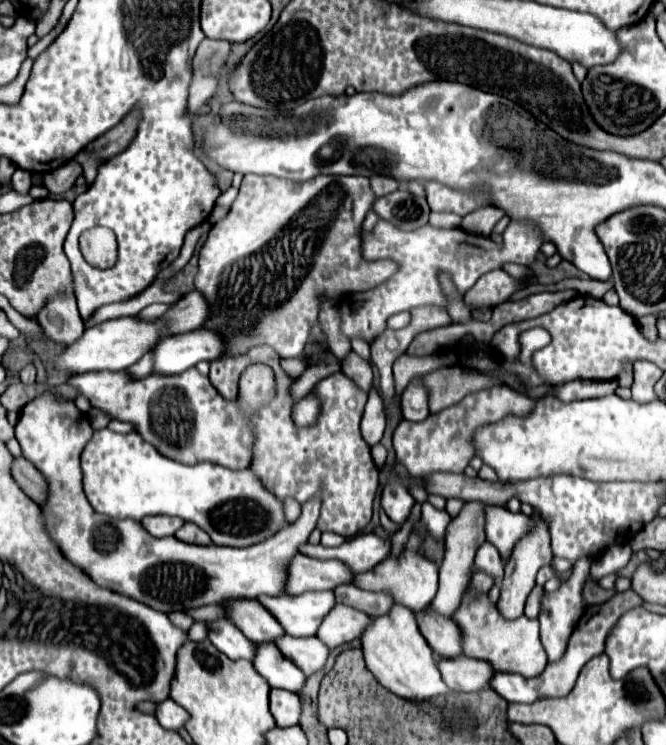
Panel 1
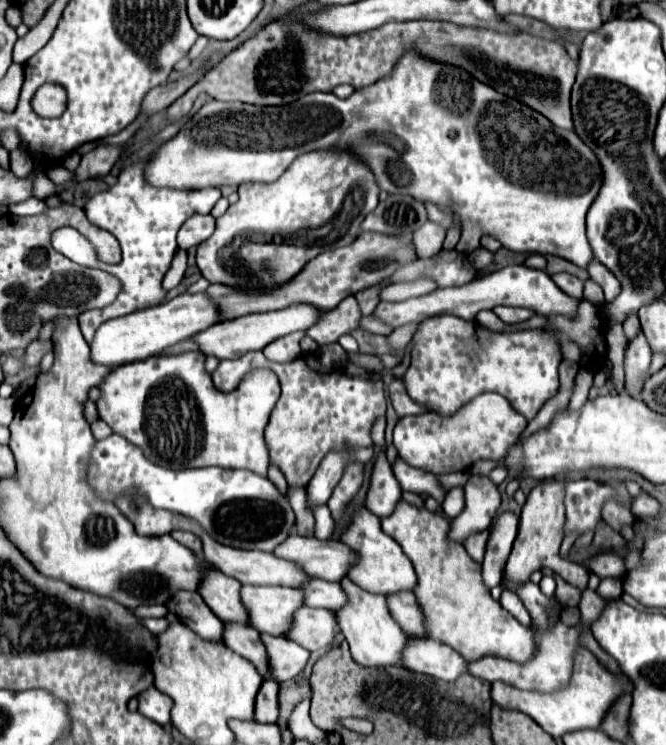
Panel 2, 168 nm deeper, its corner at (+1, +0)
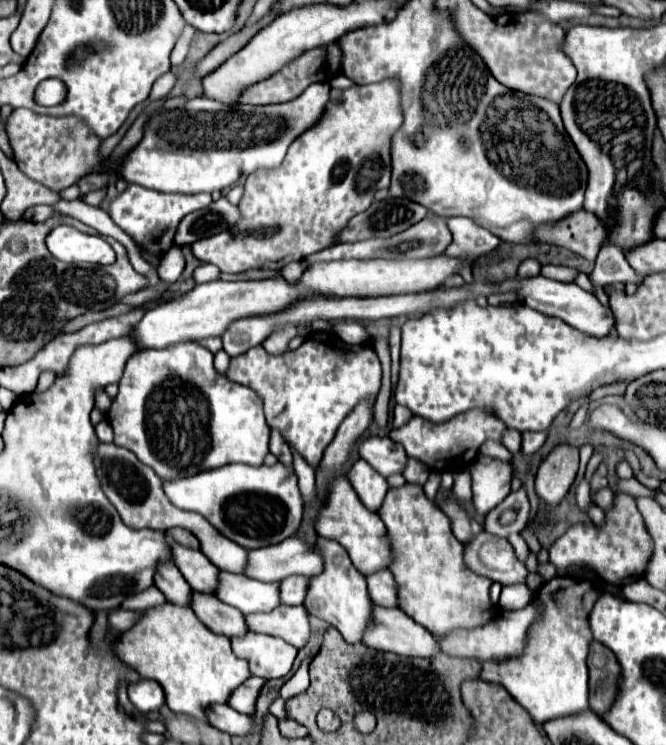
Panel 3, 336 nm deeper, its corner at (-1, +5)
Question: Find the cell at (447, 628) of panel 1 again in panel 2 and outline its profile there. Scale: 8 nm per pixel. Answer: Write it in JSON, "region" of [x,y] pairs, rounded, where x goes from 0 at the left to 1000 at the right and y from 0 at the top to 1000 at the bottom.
{"region":[[[599,795],[590,800],[581,800],[581,808],[584,808],[584,819],[587,819],[590,830],[602,838],[602,843],[611,848],[611,854],[641,856],[638,824],[620,795]]]}

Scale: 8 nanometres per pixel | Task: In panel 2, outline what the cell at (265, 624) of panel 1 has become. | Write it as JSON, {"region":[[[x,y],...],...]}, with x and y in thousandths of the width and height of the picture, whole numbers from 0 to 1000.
{"region":[[[314,768],[299,787],[299,797],[314,811],[314,816],[335,835],[356,835],[377,840],[368,811],[362,808],[362,781],[338,773],[335,768]]]}

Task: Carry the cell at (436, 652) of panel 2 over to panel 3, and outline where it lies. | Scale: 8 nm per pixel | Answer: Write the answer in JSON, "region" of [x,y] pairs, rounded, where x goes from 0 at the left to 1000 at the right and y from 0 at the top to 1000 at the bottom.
{"region":[[[563,815],[563,836],[545,852],[545,866],[608,882],[650,882],[659,877],[653,852],[596,815]]]}

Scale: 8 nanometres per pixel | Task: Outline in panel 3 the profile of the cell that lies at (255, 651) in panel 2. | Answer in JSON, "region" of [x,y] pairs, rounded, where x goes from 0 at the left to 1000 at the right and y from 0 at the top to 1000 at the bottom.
{"region":[[[293,793],[293,804],[287,804],[287,817],[296,831],[323,850],[341,855],[371,850],[365,823],[347,812],[332,809],[329,804],[323,804],[323,799],[299,799],[299,793]]]}

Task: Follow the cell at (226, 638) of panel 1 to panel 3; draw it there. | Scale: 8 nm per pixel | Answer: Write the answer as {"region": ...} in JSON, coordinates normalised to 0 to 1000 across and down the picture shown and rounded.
{"region":[[[245,756],[245,761],[239,761],[239,772],[233,772],[233,788],[248,799],[251,807],[263,812],[284,812],[287,788],[260,756]]]}

